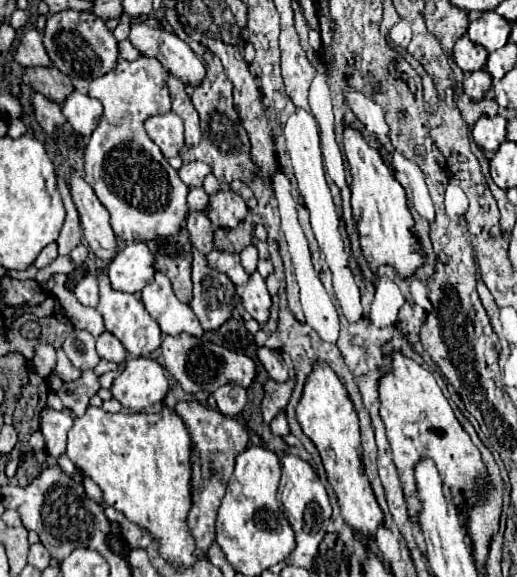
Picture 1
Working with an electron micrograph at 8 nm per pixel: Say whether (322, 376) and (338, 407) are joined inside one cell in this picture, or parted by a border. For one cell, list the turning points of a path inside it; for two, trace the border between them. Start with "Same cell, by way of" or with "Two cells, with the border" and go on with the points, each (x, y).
Same cell, by way of (325, 392)

